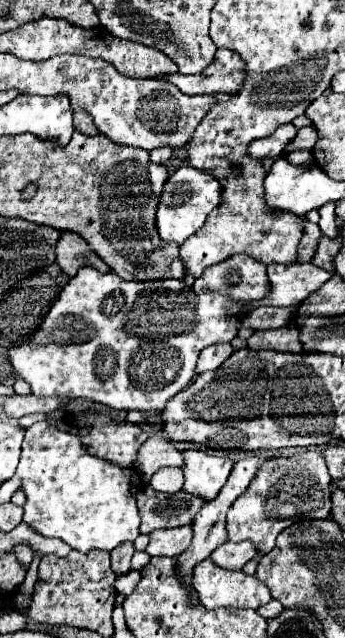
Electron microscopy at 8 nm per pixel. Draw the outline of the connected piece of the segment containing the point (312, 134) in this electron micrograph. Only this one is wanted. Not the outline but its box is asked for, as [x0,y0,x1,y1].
[286,127,318,151]

